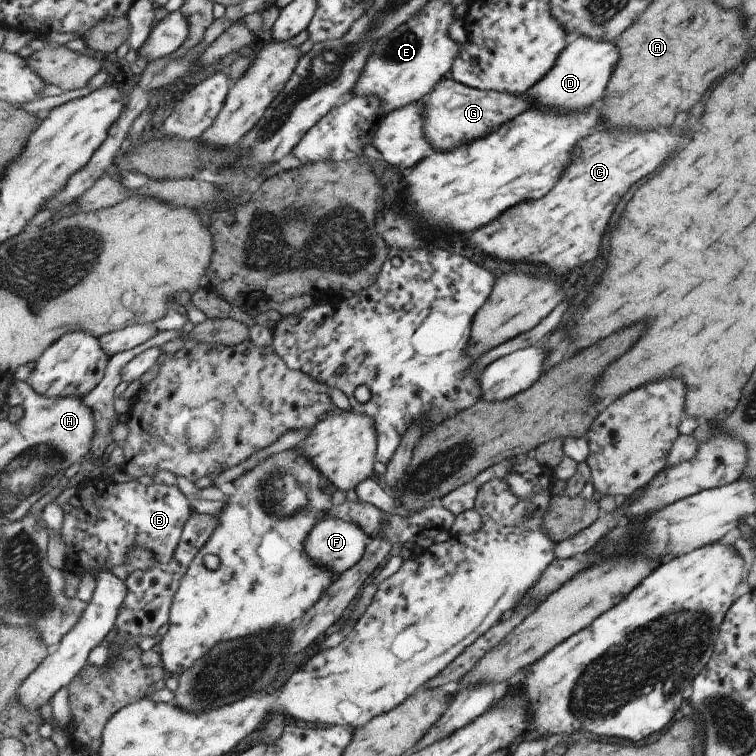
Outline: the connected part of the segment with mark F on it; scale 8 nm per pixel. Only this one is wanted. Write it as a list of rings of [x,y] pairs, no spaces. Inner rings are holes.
[[[329,518],[313,527],[304,547],[316,565],[339,576],[363,558],[368,547],[367,537],[355,523]]]

